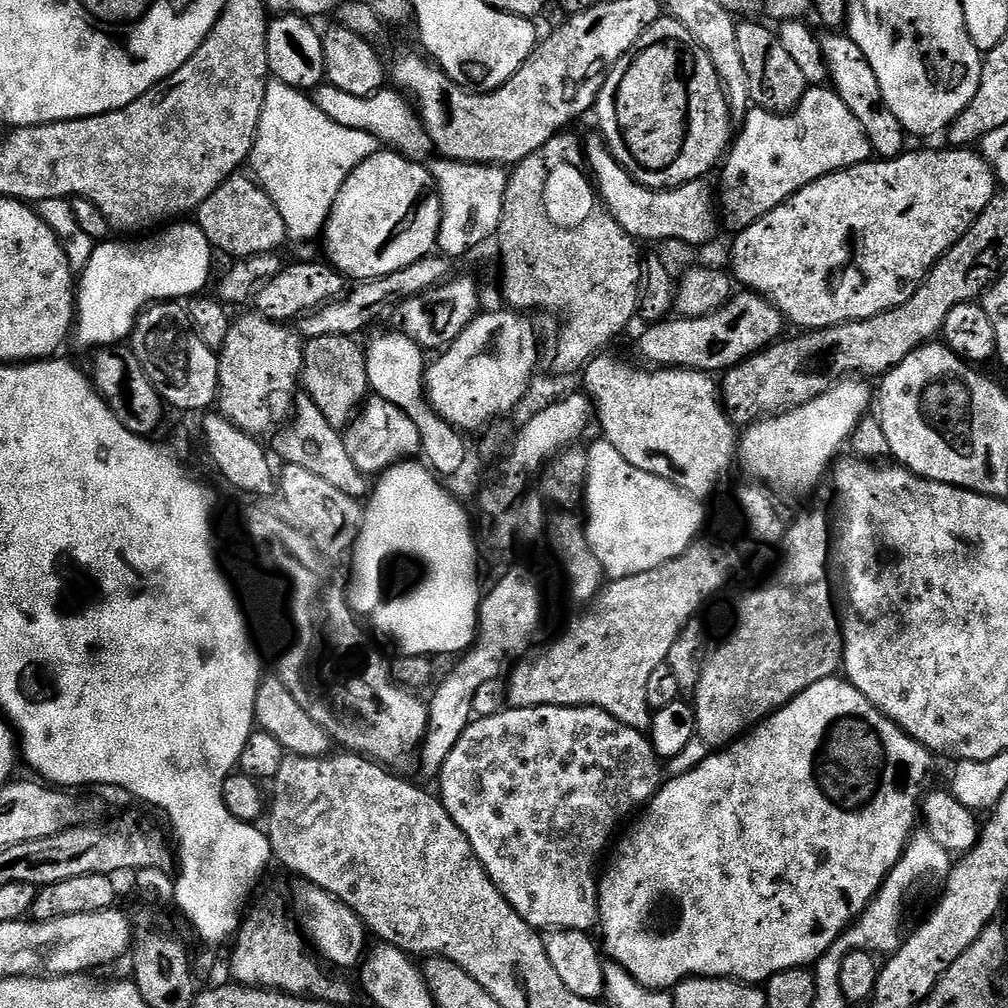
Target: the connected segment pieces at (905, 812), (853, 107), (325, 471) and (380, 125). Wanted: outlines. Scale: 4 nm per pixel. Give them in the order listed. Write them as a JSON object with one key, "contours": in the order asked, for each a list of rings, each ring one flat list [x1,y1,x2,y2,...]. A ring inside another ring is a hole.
{"contours":[[[833,678,823,680,822,682,814,682,814,686,810,686,802,694,795,696,785,708,780,708,777,712,773,712,772,715,760,721,755,728,741,736,739,740,732,741,731,744,715,754,709,754,694,770,690,770,681,776,665,779,660,787,656,789,655,796,648,801,646,807,639,813,639,816,641,815,640,821,621,838,620,845,618,845,618,840,618,843,615,845,615,848,617,847,616,853,613,854,612,861,608,864,608,869,605,872,603,869,602,875,598,880,598,932,604,935,602,948,606,953,607,959,611,963,622,966,642,986,657,990,671,990,690,976,714,976,725,980,738,980,753,986,760,986,779,972,788,972,792,968,803,969,805,966,815,965,820,957,827,952,830,945,841,936,850,921,859,916,868,907,868,903,876,897,876,891,884,884,884,880,888,877,888,871,898,863,900,855,904,853,904,847,908,845,909,839,913,835,914,829,912,827,915,826,916,820,918,824,918,809,921,807,922,797,926,792,924,783,928,780,928,771,932,768,932,760,934,761,933,753,923,748,919,742,904,733,895,722,889,720,883,712,880,712,872,705,855,686,849,684,847,679]],[[832,30,819,37,821,52,828,68,828,77,831,87,846,102,846,110,862,122,862,130,866,130,866,138,870,138,873,153,880,158,891,158,905,151,906,133,904,127,894,118,890,106,882,98,882,90,878,86,878,77,874,70,870,70,870,62,866,62,866,54,858,50,858,42,840,30],[828,35,828,36,824,36]],[[306,394,296,397,294,411,287,424,275,433,276,452,281,456,284,464,302,466,302,470,310,470,310,474,316,474,322,482,328,482,342,494,355,498,364,498,369,495,370,484,363,472,354,466,350,454,344,449,343,435,322,415,322,410,314,406,314,402]],[[322,83,311,91,312,101,331,121,347,129,370,133,381,145,390,147,416,163,427,163,434,149,415,105,396,88,383,88,372,96,356,96]]]}

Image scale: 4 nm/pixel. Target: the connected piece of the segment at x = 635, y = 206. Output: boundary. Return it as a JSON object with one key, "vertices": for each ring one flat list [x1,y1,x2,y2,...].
{"vertices":[[593,132,586,140,586,160,587,167,597,189,600,191,601,201,608,212,615,218,620,226,631,236,631,238,643,242,643,240,656,240,663,242,665,240,680,240,695,248,710,243,720,231,720,218,714,199,714,192,707,187,709,181,692,180,690,183,684,183,680,188,670,188,667,190,649,189,636,182,624,167,613,158,612,152,609,152,608,145,603,136]]}

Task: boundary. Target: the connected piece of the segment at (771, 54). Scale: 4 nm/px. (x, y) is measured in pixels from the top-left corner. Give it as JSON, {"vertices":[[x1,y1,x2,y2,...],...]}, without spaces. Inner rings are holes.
{"vertices":[[737,23,738,54,742,54,742,62,746,66,748,79,748,98,755,107,785,116,793,112,808,93,809,82,802,74,801,67,790,58,786,46,782,46,779,35,767,28,767,23,743,24]]}

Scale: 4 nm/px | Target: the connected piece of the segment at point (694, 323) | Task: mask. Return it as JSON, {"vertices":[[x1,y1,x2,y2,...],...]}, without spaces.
{"vertices":[[744,290,709,316,693,320,669,318,647,325,640,336,640,352,652,366,694,368,698,372,720,374,735,368,749,356,763,352,769,344,777,343,783,328,786,328,786,321,772,304,756,292]]}

